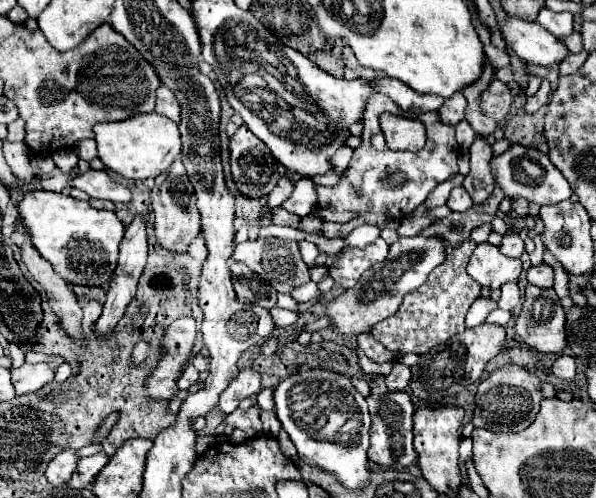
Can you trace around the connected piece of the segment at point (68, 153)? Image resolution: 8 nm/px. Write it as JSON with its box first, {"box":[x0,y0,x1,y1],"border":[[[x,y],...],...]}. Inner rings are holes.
{"box":[51,147,79,173],"border":[[[63,147],[63,149],[57,149],[51,157],[53,157],[55,165],[57,165],[61,171],[65,171],[65,173],[71,173],[71,171],[77,167],[77,161],[79,161],[75,149],[65,149],[65,147]]]}

